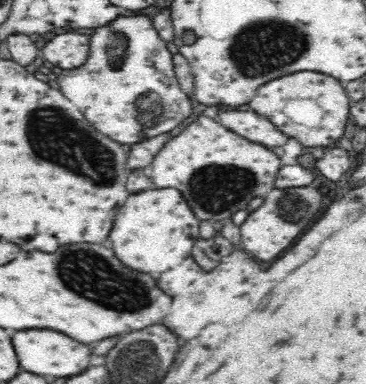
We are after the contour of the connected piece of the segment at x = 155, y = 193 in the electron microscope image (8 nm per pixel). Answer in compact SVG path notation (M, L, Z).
M174 187L149 188L129 194L125 205L117 213L115 227L111 231L109 247L117 253L127 267L149 273L157 277L160 287L169 294L171 300L200 279L206 272L197 264L191 253L199 233L199 219L191 211L189 203L183 199L181 190Z

